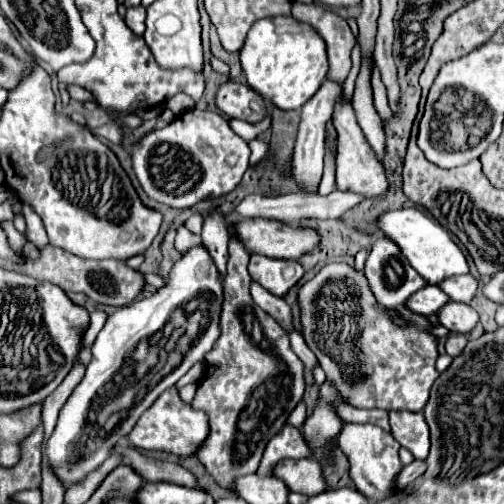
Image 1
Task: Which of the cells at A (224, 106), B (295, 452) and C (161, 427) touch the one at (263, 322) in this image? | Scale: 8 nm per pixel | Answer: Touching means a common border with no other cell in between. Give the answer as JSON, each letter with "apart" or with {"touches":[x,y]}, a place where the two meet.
{"A":"apart","B":{"touches":[267,445]},"C":{"touches":[208,425]}}

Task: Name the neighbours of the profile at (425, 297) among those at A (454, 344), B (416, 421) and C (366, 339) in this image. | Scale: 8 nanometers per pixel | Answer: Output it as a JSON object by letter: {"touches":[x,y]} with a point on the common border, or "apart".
{"A":"apart","B":"apart","C":{"touches":[413,312]}}

